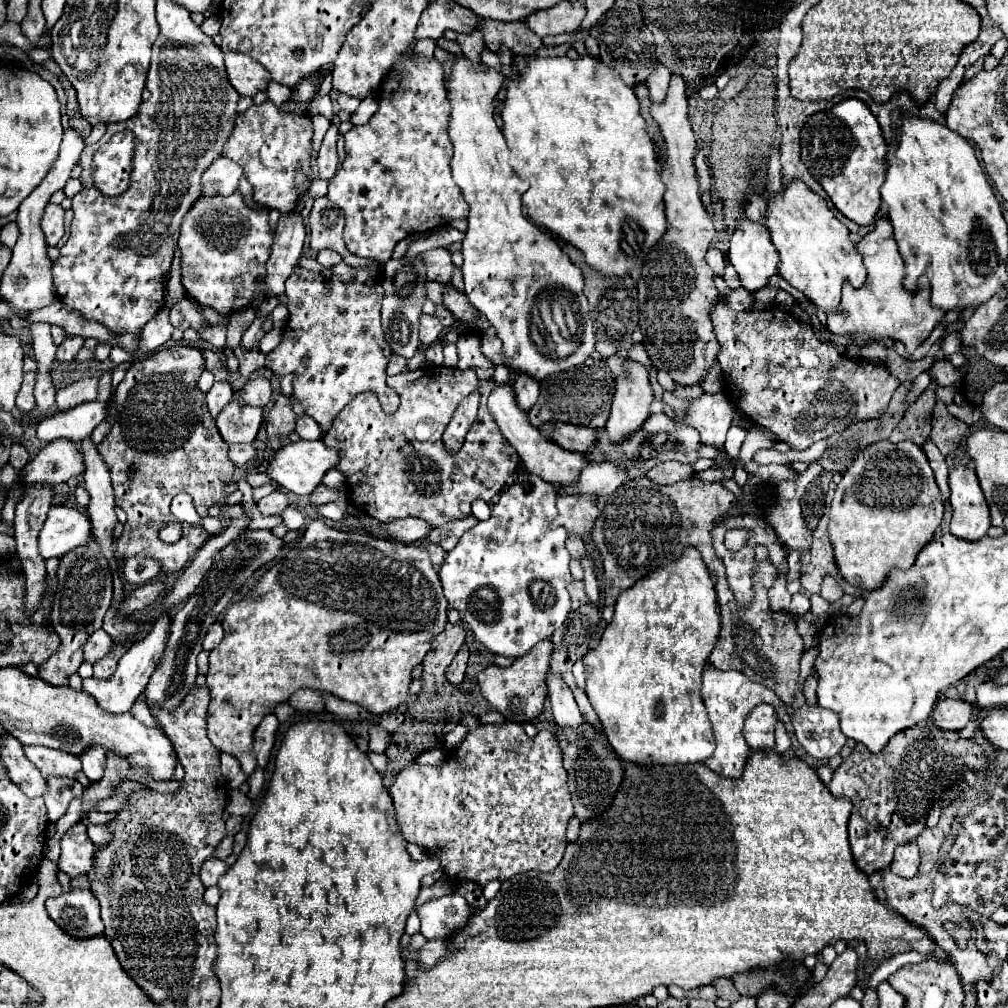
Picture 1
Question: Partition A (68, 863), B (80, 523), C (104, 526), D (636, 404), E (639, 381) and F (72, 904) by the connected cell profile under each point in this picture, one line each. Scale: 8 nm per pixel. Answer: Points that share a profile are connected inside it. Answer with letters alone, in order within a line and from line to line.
A
B
C
D E
F

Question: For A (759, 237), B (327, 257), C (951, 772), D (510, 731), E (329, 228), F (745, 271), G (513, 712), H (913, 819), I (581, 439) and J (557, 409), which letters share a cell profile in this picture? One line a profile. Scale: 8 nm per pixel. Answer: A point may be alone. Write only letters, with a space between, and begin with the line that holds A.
A F
B
C H
D
E
G
I
J

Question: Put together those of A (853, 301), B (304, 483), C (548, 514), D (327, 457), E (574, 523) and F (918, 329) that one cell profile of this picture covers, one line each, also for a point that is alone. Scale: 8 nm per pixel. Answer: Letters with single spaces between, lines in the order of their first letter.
A F
B D
C
E

